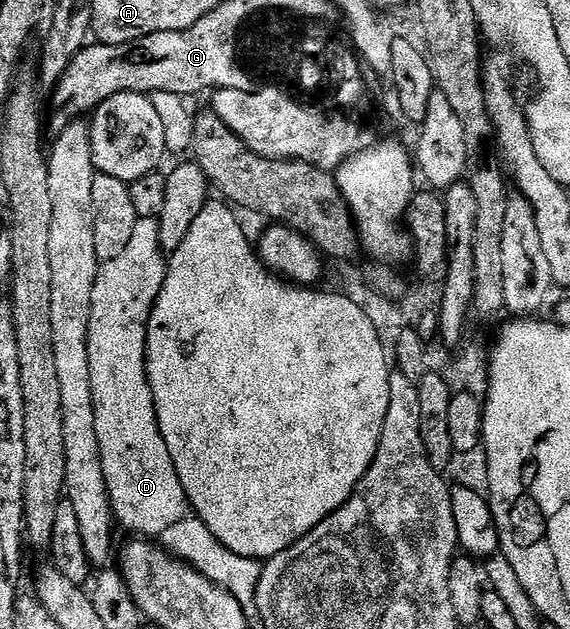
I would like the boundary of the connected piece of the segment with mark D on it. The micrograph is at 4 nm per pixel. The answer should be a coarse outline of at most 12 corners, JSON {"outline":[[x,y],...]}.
{"outline":[[157,219],[91,293],[95,433],[116,526],[191,511],[159,433],[145,327],[166,266]]}

